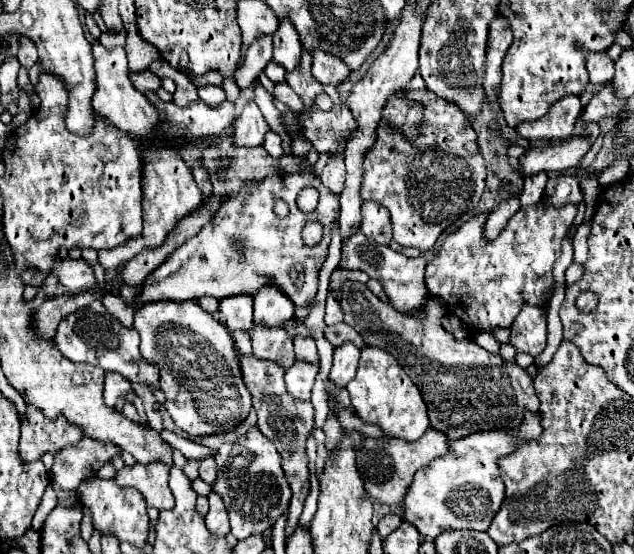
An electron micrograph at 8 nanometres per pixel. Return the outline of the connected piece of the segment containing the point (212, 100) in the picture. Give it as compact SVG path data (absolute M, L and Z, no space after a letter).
M210 84L208 86L200 86L198 88L198 96L200 96L200 100L204 100L210 106L218 106L218 104L222 104L226 100L224 90L220 86L210 86Z

